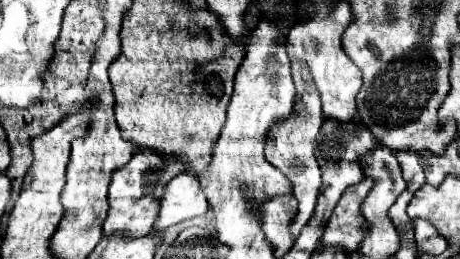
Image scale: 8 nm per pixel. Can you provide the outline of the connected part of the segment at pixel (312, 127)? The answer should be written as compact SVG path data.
M311 85L309 91L303 95L303 103L305 103L305 113L303 119L287 119L283 123L279 123L279 127L275 127L271 131L271 137L267 139L267 147L265 147L265 159L277 167L293 185L293 197L299 201L297 213L291 217L289 221L289 233L291 237L299 237L303 225L307 225L307 221L311 219L315 205L317 205L317 197L319 197L319 187L321 187L321 169L319 163L313 155L315 149L315 137L319 135L319 129L323 125L323 117L321 117L321 100L320 95L315 91L315 87Z

